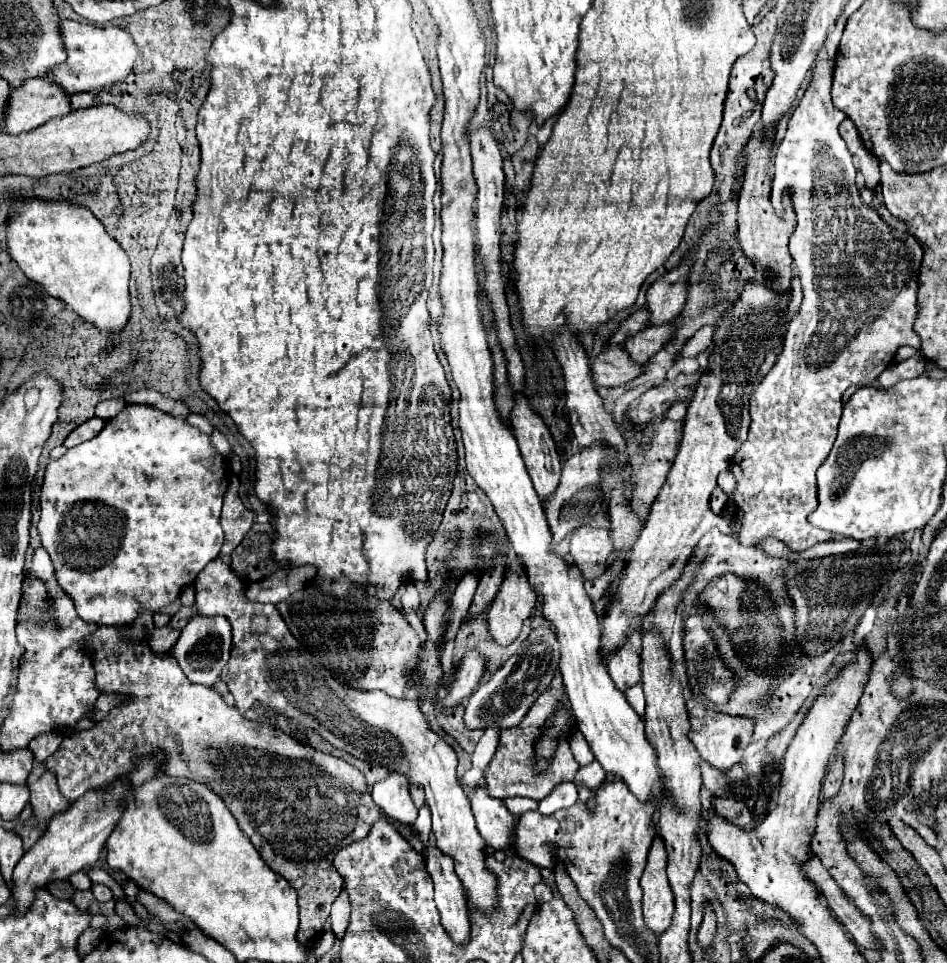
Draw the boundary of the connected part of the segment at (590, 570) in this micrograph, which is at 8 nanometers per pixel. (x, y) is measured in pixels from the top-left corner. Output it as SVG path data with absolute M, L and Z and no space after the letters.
M590 526L574 530L570 540L570 554L586 580L602 576L610 566L610 558L614 554L610 532L606 528Z

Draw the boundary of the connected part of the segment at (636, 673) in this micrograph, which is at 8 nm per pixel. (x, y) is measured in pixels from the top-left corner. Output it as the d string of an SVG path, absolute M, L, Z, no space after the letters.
M626 644L626 648L622 648L622 652L614 652L614 656L610 656L610 660L606 662L608 674L614 682L614 686L620 692L626 692L628 688L636 686L640 682L640 658L634 654L632 646Z

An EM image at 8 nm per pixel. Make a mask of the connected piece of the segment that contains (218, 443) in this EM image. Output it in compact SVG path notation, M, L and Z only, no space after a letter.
M214 430L214 432L212 432L210 442L212 442L212 446L214 446L222 456L228 456L228 454L230 454L230 444L226 442L226 438L224 438L218 430Z

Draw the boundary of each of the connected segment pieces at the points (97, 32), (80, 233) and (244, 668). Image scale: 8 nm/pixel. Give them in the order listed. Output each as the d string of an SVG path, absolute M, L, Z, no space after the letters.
M62 20L60 22L60 32L62 40L66 44L68 60L66 64L60 64L58 68L52 70L52 80L56 84L62 84L66 92L76 94L76 92L90 92L90 90L102 90L112 86L114 82L124 80L130 72L132 66L138 58L138 46L134 44L132 36L124 32L118 26L92 26L92 24L82 24L76 20Z
M12 202L8 250L14 262L42 284L50 296L70 306L84 322L100 330L120 332L130 318L130 262L122 246L88 210L70 202Z
M222 560L210 562L198 574L194 588L196 588L196 608L200 616L220 614L228 618L228 622L232 624L232 652L224 670L224 682L236 700L234 706L240 712L248 712L250 708L258 704L268 714L290 716L290 720L294 720L298 726L316 730L332 746L352 754L354 758L384 766L390 772L398 772L406 776L410 786L420 786L426 794L424 804L430 808L430 814L432 814L432 836L436 840L436 848L454 860L456 874L462 882L466 898L474 904L474 908L480 912L492 914L494 908L498 908L498 898L496 898L498 878L486 868L486 854L484 854L486 844L476 828L476 822L470 810L470 800L466 798L462 784L458 782L458 776L456 776L456 752L452 746L444 742L444 738L440 738L430 728L430 724L426 722L426 716L420 712L420 706L412 700L394 700L386 696L384 692L360 692L336 682L330 676L330 672L326 672L314 660L314 656L290 634L288 626L284 624L274 604L258 604L258 602L248 602L244 598L242 580L238 580L238 576L234 576L234 572L230 572L230 566L226 566Z

